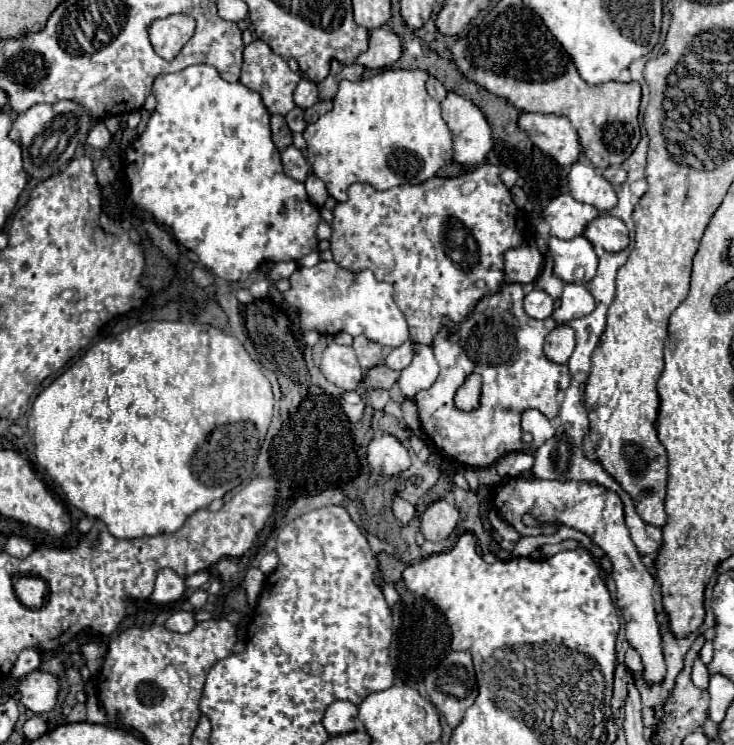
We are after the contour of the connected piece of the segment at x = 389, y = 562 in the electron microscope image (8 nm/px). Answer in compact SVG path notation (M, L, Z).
M379 553L377 555L379 559L379 569L381 569L381 577L385 583L393 583L393 585L401 585L401 579L403 579L403 569L407 567L405 563L401 563L399 559L395 559L393 555L387 555L387 553Z

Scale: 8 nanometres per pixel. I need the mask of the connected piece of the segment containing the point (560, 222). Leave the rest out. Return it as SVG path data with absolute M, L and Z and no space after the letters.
M569 193L555 197L549 207L543 211L543 219L551 227L551 235L559 239L573 239L585 233L585 227L599 217L599 211L593 205L575 201Z

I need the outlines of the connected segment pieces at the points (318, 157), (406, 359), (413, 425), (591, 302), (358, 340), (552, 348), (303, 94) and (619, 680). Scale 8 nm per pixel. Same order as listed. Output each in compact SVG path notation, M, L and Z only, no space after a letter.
M387 69L355 83L343 81L333 99L333 109L315 123L309 123L309 127L303 131L307 141L307 161L337 203L347 201L347 189L353 183L369 183L377 191L387 191L397 185L419 185L435 177L445 163L453 161L451 129L443 121L435 99L431 99L425 91L427 77L429 73L419 69Z
M407 341L407 343L399 345L397 349L393 349L393 351L389 353L389 357L387 357L385 365L387 365L387 367L391 367L391 369L399 369L399 371L401 371L401 369L405 369L405 367L411 363L413 355L415 355L413 343L411 343L411 341Z
M405 399L403 405L401 405L401 411L403 411L403 419L405 419L407 427L413 429L413 431L419 431L421 425L419 425L419 413L417 413L415 401L413 399Z
M567 283L559 301L559 307L553 313L557 323L567 323L577 317L591 315L595 311L595 299L591 291L581 283Z
M363 335L355 337L353 349L355 349L357 357L359 357L359 365L361 365L365 371L371 369L371 367L375 367L375 365L379 365L381 359L383 359L383 347L381 347L379 343L369 341L369 339L363 337Z
M557 325L545 339L545 355L555 363L567 363L575 351L575 331L569 325Z
M301 79L299 85L297 85L297 89L295 89L295 93L293 93L293 97L295 97L297 107L301 107L301 109L313 107L319 101L317 85L313 81L309 81L309 79Z
M619 663L615 669L615 687L613 687L613 699L611 699L611 707L615 713L625 703L625 699L627 699L627 665Z

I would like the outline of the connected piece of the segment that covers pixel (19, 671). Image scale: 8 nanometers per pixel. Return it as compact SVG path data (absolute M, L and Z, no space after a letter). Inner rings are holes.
M23 649L21 653L19 653L19 659L17 659L17 663L13 665L13 669L11 669L11 675L13 677L23 677L23 675L29 675L31 671L37 671L39 669L39 663L41 663L41 659L39 659L39 651L35 651L35 649Z

